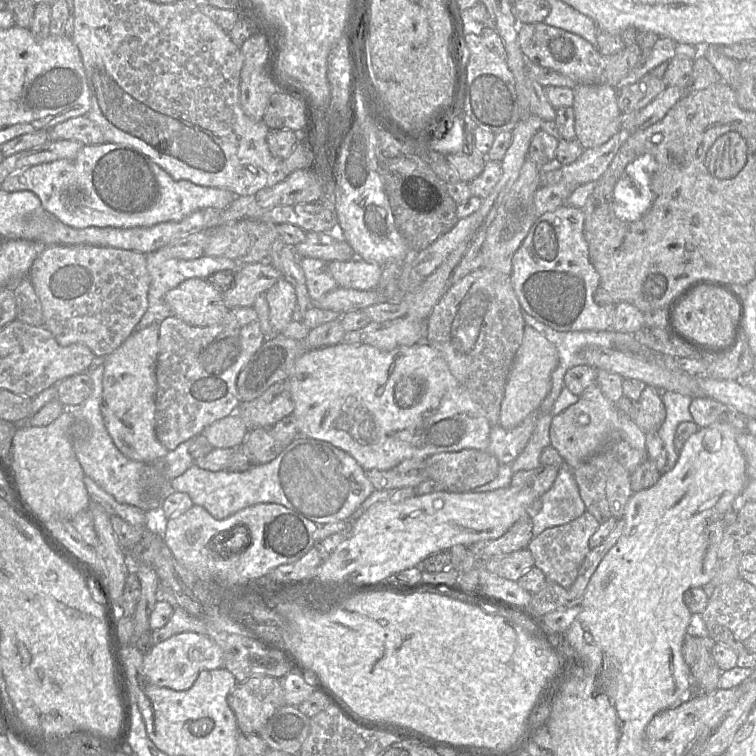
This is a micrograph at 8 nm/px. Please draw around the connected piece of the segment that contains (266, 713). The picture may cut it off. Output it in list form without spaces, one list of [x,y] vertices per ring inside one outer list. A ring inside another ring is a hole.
[[[254,676],[237,683],[227,703],[234,712],[239,731],[258,734],[269,718],[285,705],[285,693],[279,678]]]

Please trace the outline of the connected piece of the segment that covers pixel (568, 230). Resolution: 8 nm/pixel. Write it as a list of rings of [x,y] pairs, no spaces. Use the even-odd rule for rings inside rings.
[[[563,204],[553,211],[546,212],[539,216],[531,228],[529,229],[526,237],[522,241],[519,248],[512,258],[512,270],[510,273],[512,286],[520,306],[524,312],[534,317],[539,322],[551,327],[552,329],[560,332],[571,331],[606,331],[611,329],[613,323],[613,314],[616,305],[600,306],[594,301],[594,293],[599,286],[600,277],[589,258],[588,243],[584,236],[584,212],[583,209]]]

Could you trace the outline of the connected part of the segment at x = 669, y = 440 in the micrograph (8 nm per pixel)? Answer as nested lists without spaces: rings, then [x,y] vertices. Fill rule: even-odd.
[[[660,391],[660,396],[666,409],[666,416],[658,429],[658,434],[667,453],[666,472],[675,466],[679,455],[674,446],[674,435],[677,426],[682,422],[693,421],[689,411],[693,398],[672,391]]]

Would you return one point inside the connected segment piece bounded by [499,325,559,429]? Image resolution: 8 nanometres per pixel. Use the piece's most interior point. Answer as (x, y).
(528, 383)

